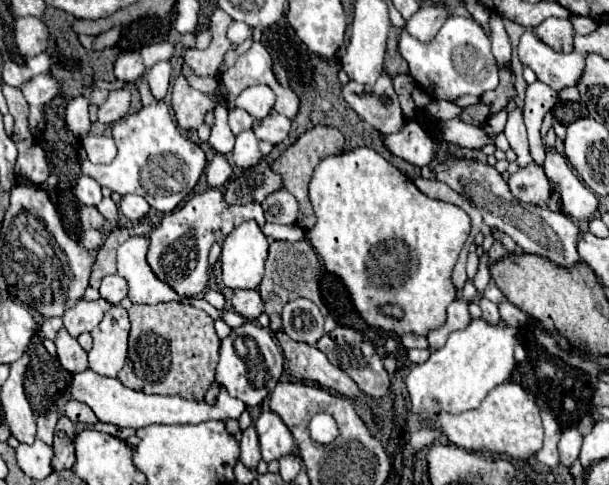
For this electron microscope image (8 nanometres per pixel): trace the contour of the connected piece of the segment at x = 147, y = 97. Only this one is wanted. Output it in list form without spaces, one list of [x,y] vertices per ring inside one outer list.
[[[143,77],[139,78],[138,80],[136,80],[136,82],[134,82],[134,84],[138,87],[138,90],[141,96],[141,101],[144,106],[154,104],[157,102],[157,100],[154,98],[154,96],[150,91],[150,88],[148,86],[148,82],[146,79],[144,79]]]

